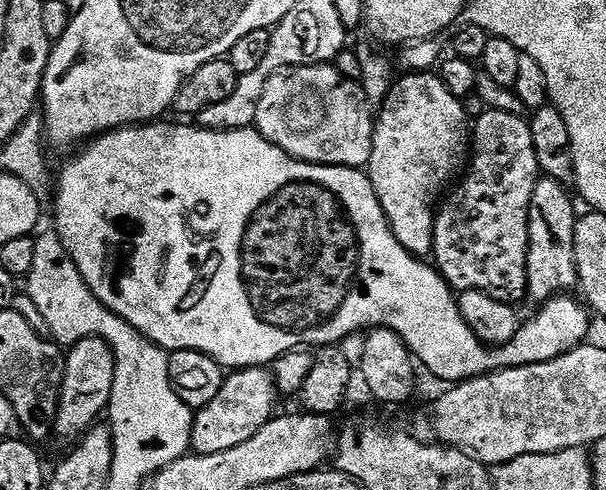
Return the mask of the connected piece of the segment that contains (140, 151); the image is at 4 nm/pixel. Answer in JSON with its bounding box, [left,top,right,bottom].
[54,122,590,382]

